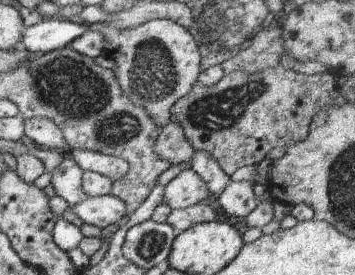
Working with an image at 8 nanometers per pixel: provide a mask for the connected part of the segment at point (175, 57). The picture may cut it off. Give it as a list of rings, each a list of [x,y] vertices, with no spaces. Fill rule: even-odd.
[[[154,18],[132,29],[116,29],[106,23],[98,29],[104,35],[104,52],[116,63],[112,69],[122,93],[163,128],[171,120],[172,106],[198,82],[202,57],[195,36],[168,18]]]

